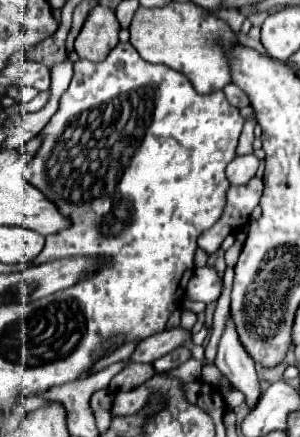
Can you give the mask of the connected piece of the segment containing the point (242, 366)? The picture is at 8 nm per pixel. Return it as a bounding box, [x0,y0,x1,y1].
[215,314,261,408]

